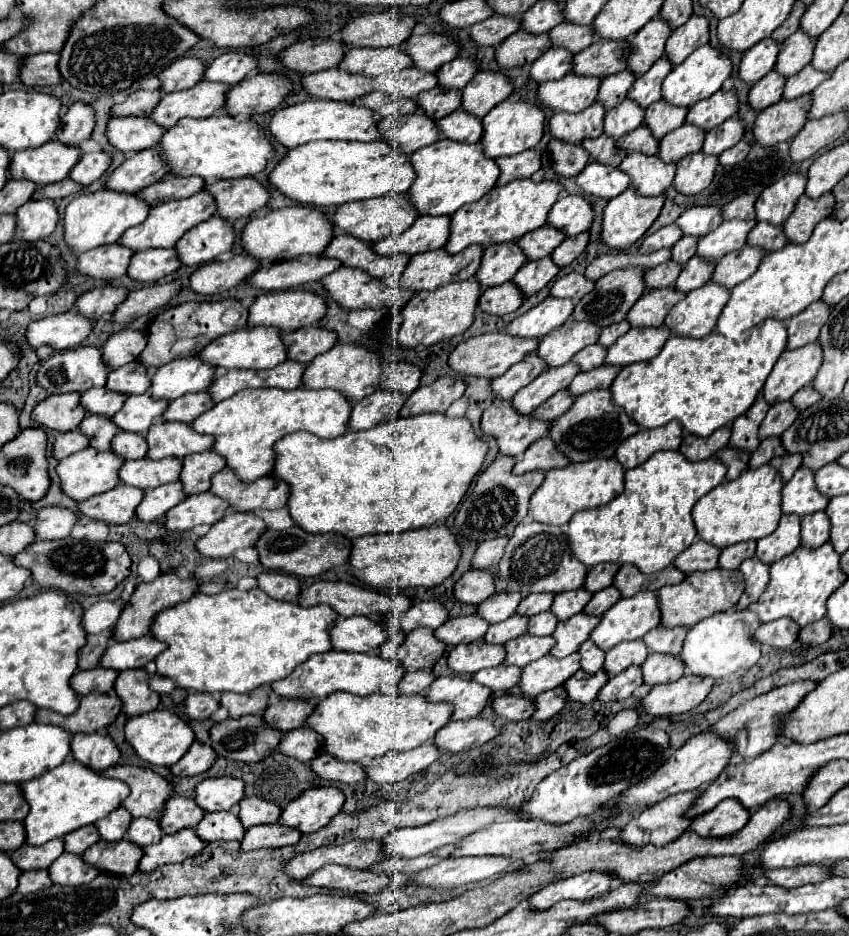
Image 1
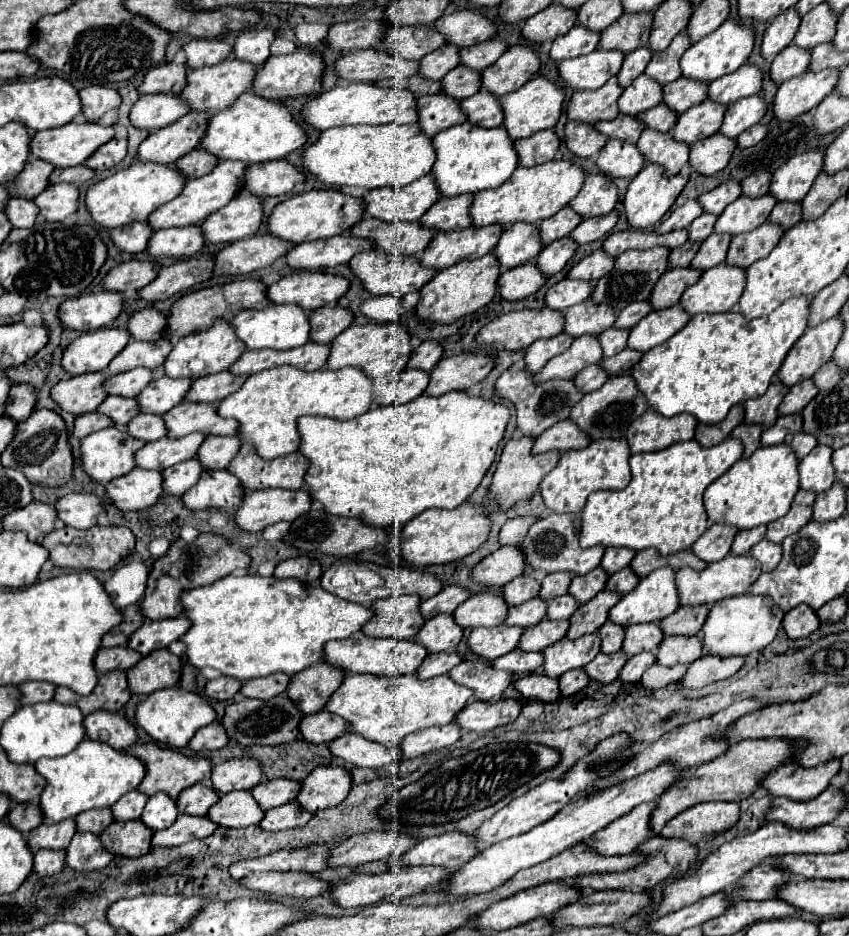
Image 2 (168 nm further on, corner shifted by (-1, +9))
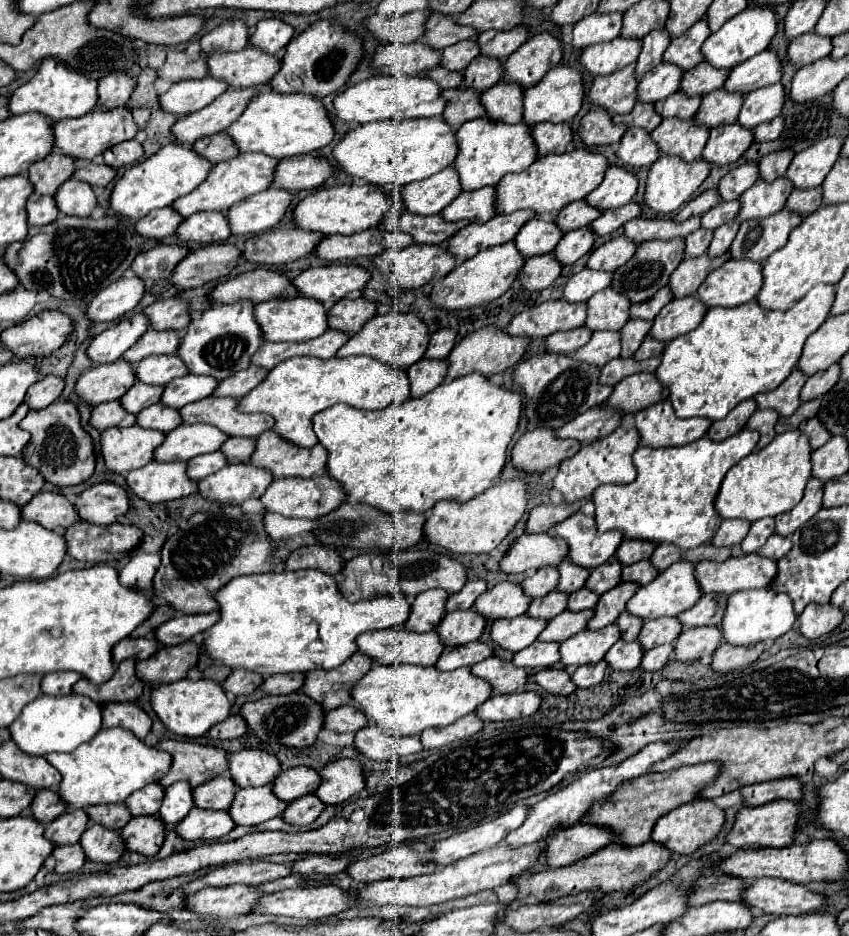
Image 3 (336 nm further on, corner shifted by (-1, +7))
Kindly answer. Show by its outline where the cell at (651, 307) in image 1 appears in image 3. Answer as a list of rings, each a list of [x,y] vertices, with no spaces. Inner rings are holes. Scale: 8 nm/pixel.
[[[729,252],[719,258],[709,258],[709,254],[697,256],[697,258],[685,258],[679,268],[671,274],[669,286],[673,290],[673,298],[685,298],[697,292],[697,288],[705,282],[705,278],[711,274],[711,270],[719,268],[725,260],[729,260]]]

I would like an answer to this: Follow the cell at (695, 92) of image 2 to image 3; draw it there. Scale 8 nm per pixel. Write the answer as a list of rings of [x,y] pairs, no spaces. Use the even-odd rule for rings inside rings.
[[[701,62],[697,64],[697,68],[691,68],[689,72],[685,72],[681,82],[681,92],[687,92],[689,96],[709,94],[717,88],[723,88],[725,76],[729,76],[729,72],[721,72],[719,68],[713,68],[711,64]]]

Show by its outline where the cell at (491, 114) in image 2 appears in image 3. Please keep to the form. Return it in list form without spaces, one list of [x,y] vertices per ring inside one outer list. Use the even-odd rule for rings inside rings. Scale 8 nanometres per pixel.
[[[499,82],[481,94],[481,102],[489,118],[505,124],[517,124],[521,122],[523,112],[523,92],[525,90],[515,82]]]

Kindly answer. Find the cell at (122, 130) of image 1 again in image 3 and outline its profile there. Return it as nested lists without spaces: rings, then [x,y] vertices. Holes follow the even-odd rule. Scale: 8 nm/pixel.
[[[205,76],[201,80],[183,80],[173,84],[171,90],[161,94],[159,100],[165,112],[185,116],[213,102],[227,88],[229,84],[225,80],[213,80],[213,76]]]

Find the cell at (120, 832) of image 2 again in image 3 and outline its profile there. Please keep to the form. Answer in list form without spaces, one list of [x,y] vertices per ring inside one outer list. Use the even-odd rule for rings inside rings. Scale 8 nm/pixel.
[[[135,816],[121,830],[125,846],[143,856],[155,856],[165,840],[165,824],[159,816]]]

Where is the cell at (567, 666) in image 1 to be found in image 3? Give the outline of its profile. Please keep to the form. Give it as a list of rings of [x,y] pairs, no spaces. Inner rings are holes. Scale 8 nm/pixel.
[[[617,624],[605,626],[601,630],[583,630],[569,640],[561,642],[561,660],[565,666],[597,664],[605,658],[607,650],[621,638]]]

